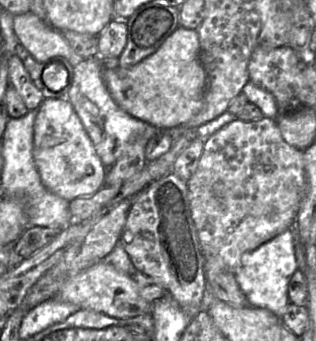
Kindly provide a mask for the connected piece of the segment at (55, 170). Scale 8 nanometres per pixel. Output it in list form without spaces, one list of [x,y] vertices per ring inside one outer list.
[[[67,97],[44,98],[37,108],[33,158],[44,187],[68,201],[92,195],[105,184],[107,168]]]

